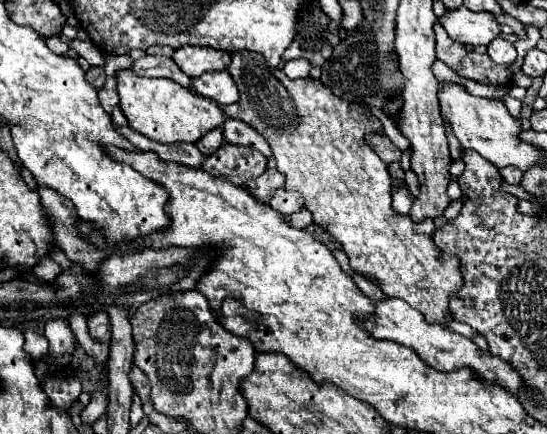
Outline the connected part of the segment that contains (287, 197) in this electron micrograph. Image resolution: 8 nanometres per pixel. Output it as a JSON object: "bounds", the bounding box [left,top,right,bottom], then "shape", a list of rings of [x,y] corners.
{"bounds":[271,188,303,214],"shape":[[[279,188],[277,194],[271,198],[271,206],[273,206],[277,212],[291,214],[291,212],[297,212],[297,210],[303,208],[303,198],[301,198],[301,194],[297,194],[297,192],[287,192],[287,190]]]}

